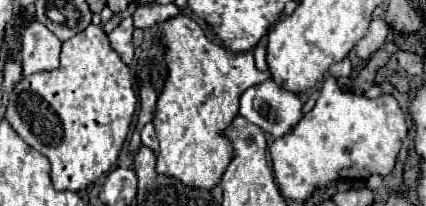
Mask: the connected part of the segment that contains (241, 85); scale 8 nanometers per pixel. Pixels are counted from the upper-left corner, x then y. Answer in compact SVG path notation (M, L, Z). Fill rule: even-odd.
M172 16L158 24L158 42L164 46L164 60L168 64L168 78L164 82L164 88L160 92L160 98L156 102L156 114L154 114L154 128L160 140L160 152L158 152L158 174L170 174L192 188L208 188L212 190L218 180L222 178L226 166L230 164L234 156L234 148L230 140L224 138L224 130L232 124L234 116L238 114L238 100L244 90L250 86L256 86L270 78L268 72L260 72L254 66L254 54L232 54L224 48L210 42L202 28L188 16Z

